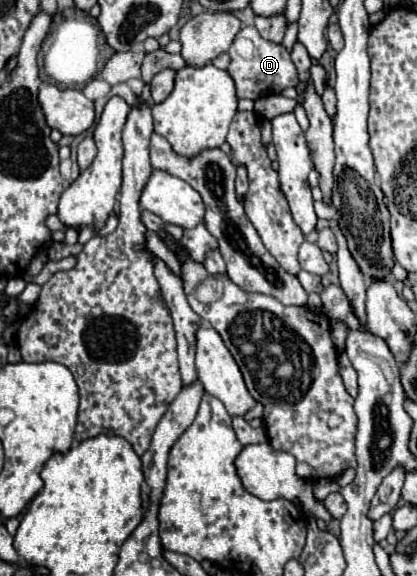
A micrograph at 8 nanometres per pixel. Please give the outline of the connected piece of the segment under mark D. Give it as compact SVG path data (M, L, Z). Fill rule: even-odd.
M254 26L242 28L230 50L230 66L228 72L234 78L236 84L236 94L238 98L250 98L258 100L262 92L282 92L288 86L298 86L298 72L294 68L294 62L290 60L290 52L282 44L270 44L270 40L264 40Z

